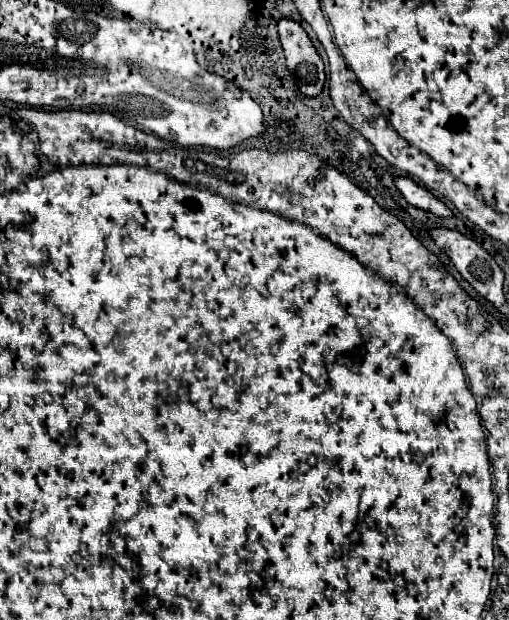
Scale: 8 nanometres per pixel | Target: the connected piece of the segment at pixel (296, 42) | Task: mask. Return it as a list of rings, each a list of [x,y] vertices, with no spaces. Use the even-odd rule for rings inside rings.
[[[282,18],[278,22],[278,34],[280,34],[280,42],[286,54],[286,66],[290,68],[292,74],[296,74],[296,70],[304,64],[304,66],[312,66],[314,76],[312,82],[302,82],[300,90],[306,96],[318,96],[322,92],[324,86],[324,62],[322,56],[318,54],[318,50],[314,48],[314,44],[310,42],[308,34],[304,32],[304,28],[290,20],[290,18]]]

